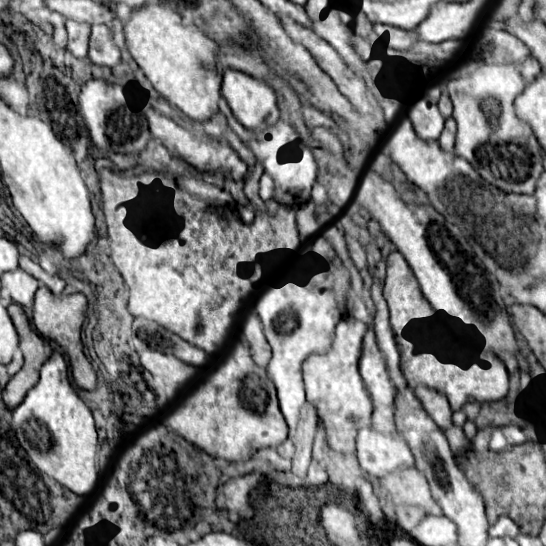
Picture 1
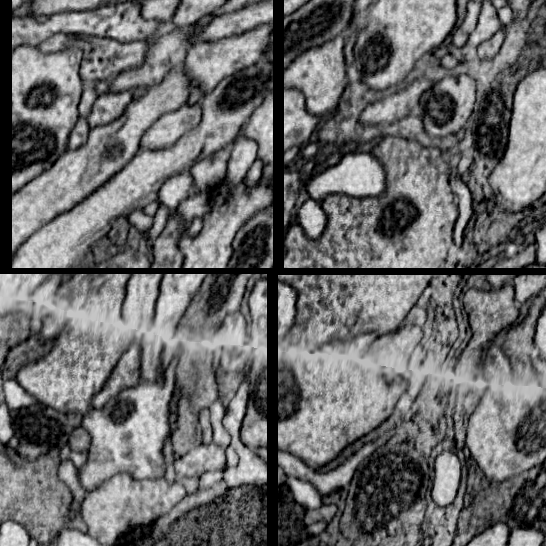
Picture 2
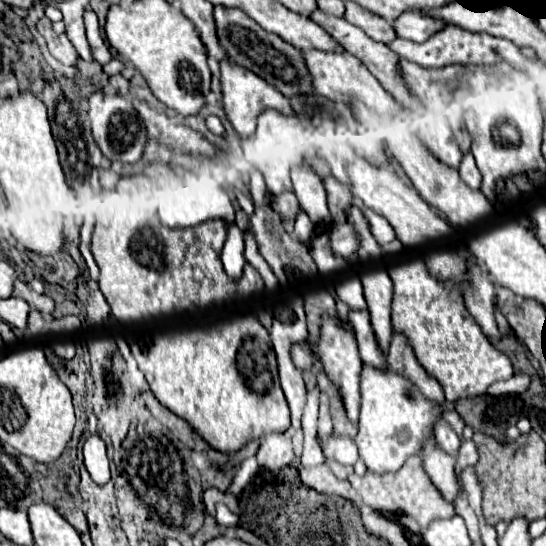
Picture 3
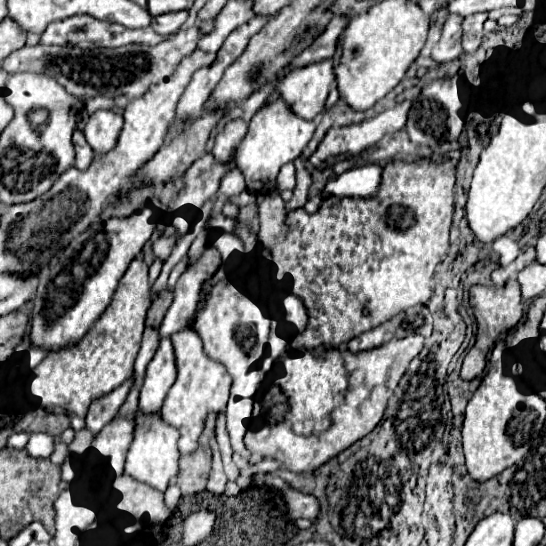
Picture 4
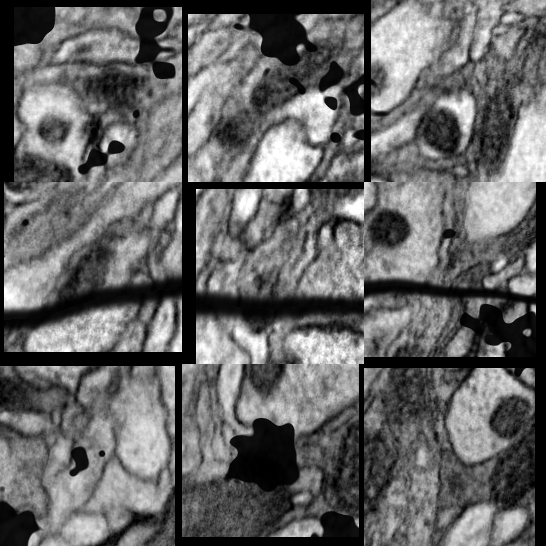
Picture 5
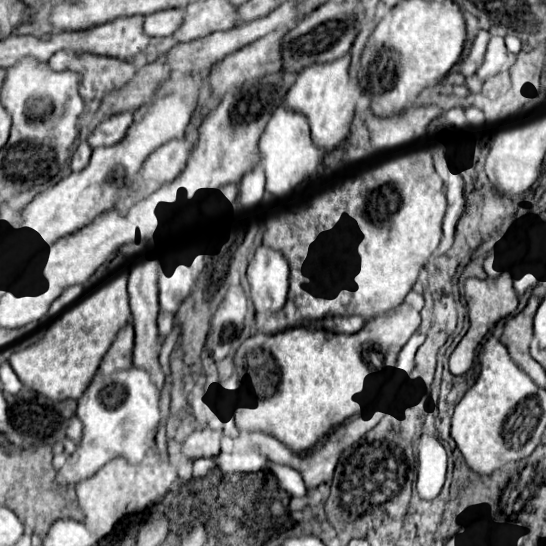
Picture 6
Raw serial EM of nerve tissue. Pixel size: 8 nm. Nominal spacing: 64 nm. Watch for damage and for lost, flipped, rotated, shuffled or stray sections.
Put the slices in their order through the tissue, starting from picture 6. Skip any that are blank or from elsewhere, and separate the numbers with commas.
6, 2, 3, 5, 4, 1

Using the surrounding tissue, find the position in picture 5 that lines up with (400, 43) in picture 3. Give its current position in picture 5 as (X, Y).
(172, 42)

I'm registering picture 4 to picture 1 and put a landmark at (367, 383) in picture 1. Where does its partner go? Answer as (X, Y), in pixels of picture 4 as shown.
(167, 392)

